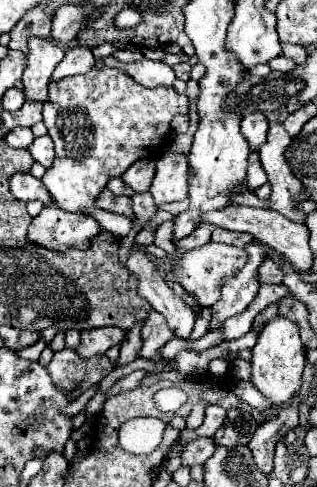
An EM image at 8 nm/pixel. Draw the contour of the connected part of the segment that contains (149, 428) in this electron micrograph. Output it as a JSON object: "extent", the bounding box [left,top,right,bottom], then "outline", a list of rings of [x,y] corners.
{"extent":[120,416,186,454],"outline":[[[174,416],[170,422],[164,422],[160,418],[128,420],[124,426],[120,426],[120,446],[136,454],[154,452],[162,442],[162,432],[166,430],[166,426],[184,430],[186,422],[182,416]]]}

